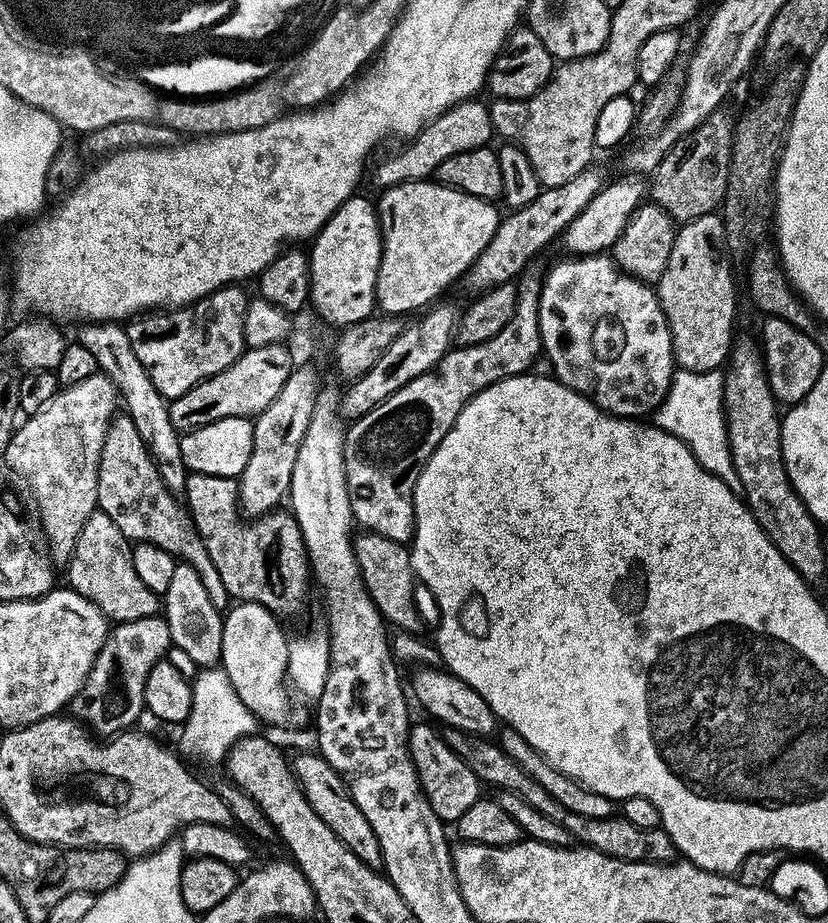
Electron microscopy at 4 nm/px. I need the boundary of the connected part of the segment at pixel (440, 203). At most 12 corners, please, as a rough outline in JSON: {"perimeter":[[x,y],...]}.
{"perimeter":[[439,182],[378,200],[389,317],[432,304],[502,223]]}

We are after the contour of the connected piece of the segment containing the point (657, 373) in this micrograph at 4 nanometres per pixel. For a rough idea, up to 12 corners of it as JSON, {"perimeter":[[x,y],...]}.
{"perimeter":[[567,258],[538,328],[560,383],[659,413],[678,365],[655,287]]}

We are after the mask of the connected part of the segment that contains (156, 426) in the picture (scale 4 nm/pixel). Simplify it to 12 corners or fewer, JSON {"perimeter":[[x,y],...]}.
{"perimeter":[[90,322],[76,336],[110,377],[172,496],[190,474],[169,403],[127,329]]}

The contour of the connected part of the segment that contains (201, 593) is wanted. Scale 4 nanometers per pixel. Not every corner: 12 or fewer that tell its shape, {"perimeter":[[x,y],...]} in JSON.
{"perimeter":[[179,563],[164,617],[197,669],[222,660],[225,617]]}

